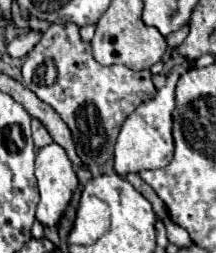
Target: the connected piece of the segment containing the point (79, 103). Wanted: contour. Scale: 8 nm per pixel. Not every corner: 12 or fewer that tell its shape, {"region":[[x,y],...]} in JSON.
{"region":[[70,23],[26,55],[24,85],[68,125],[94,177],[148,71],[98,65]]}

